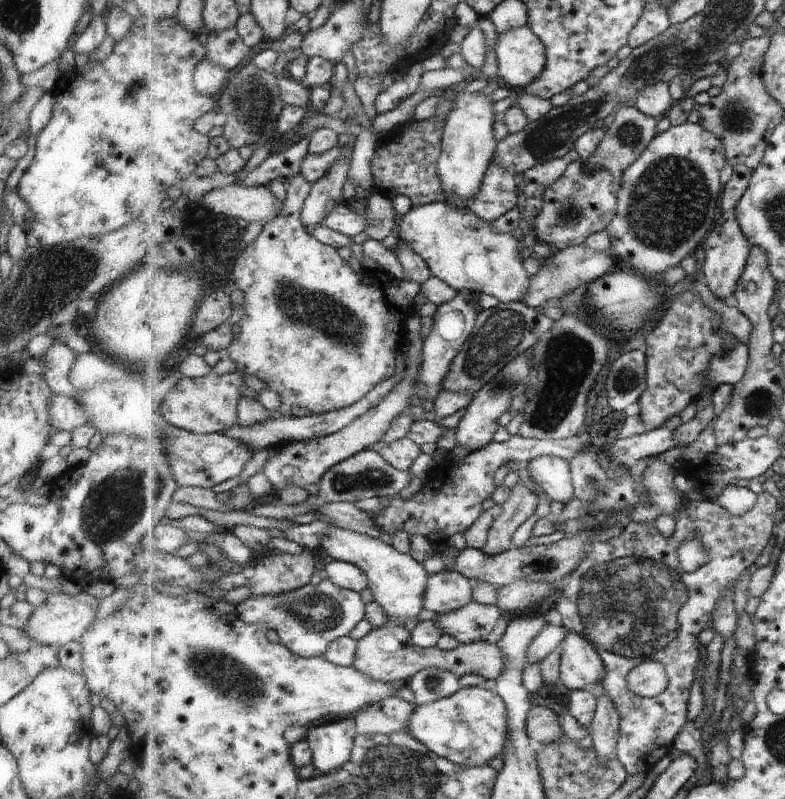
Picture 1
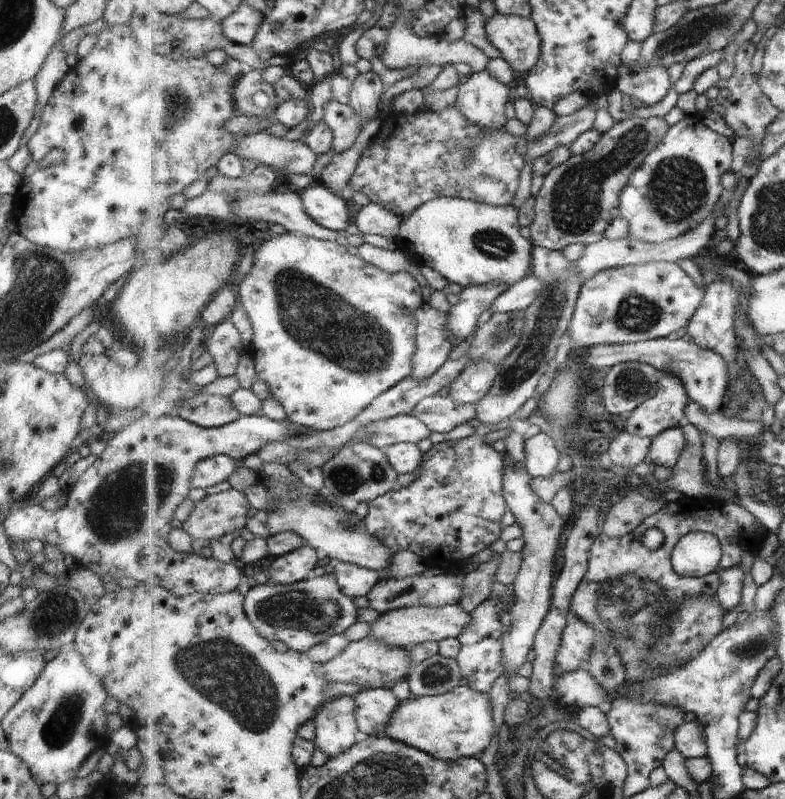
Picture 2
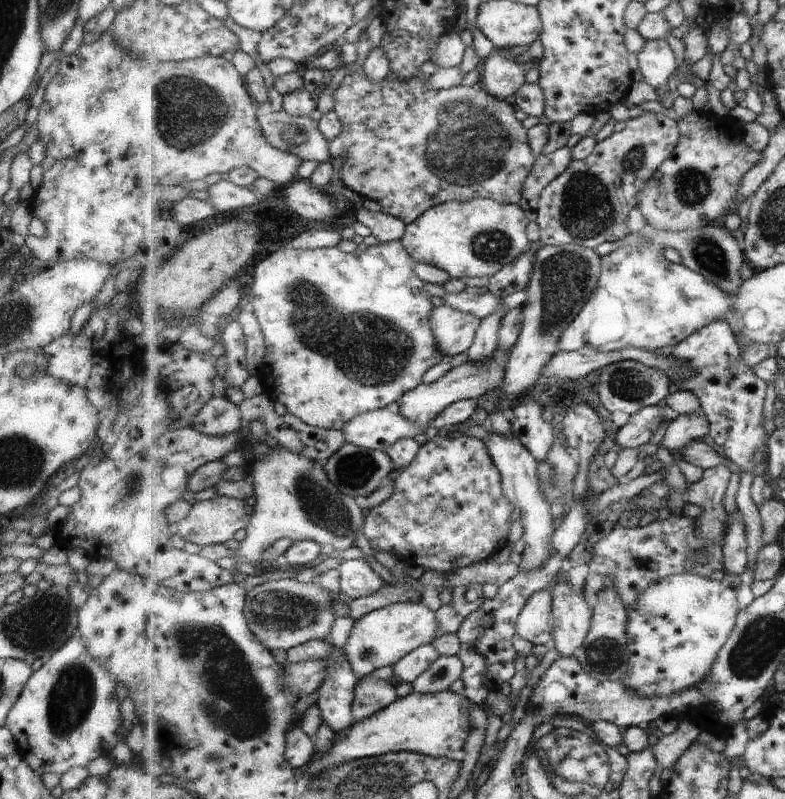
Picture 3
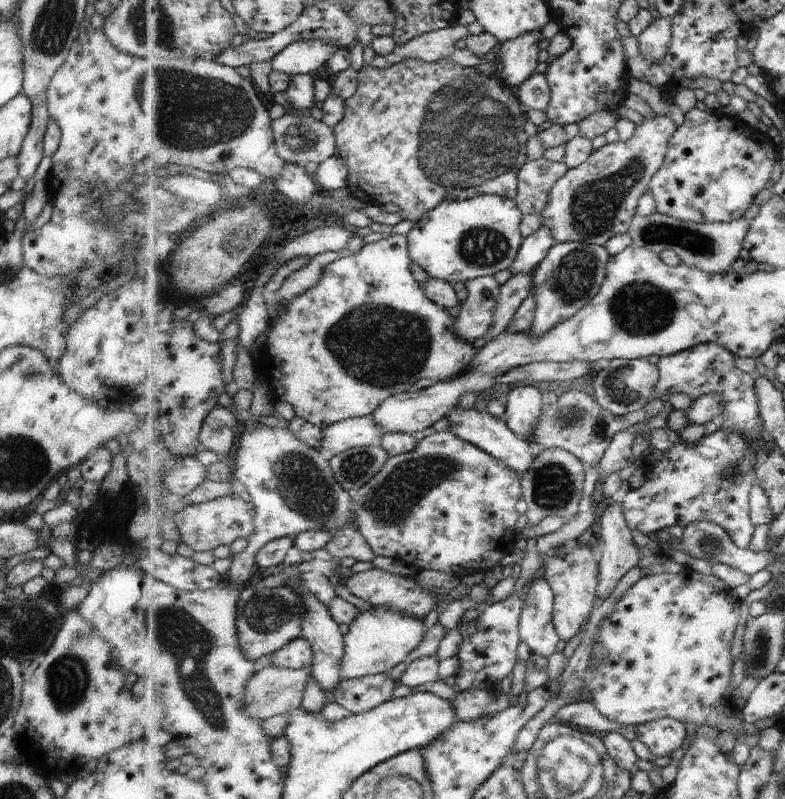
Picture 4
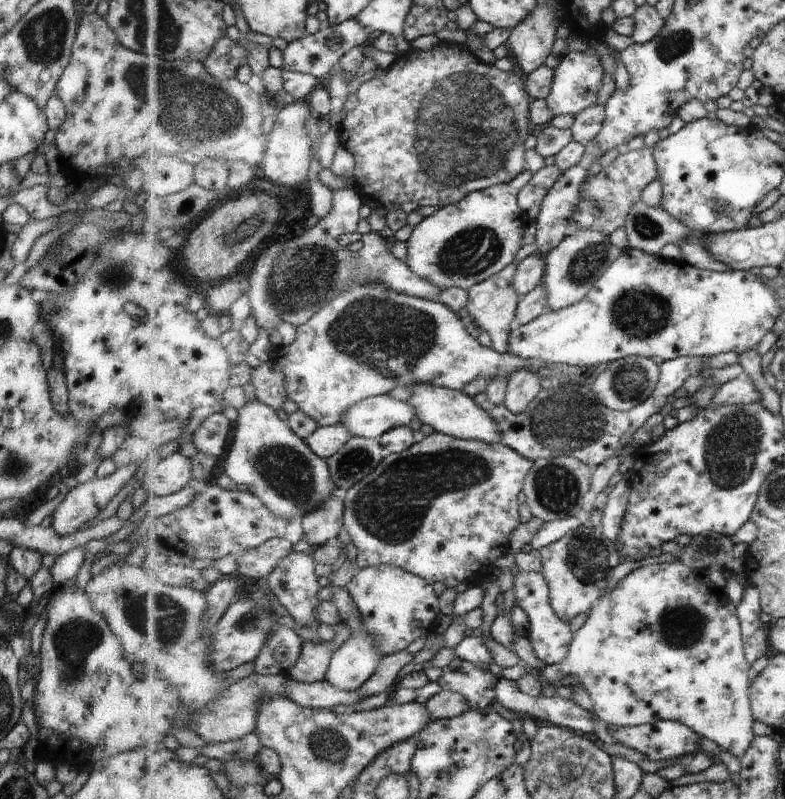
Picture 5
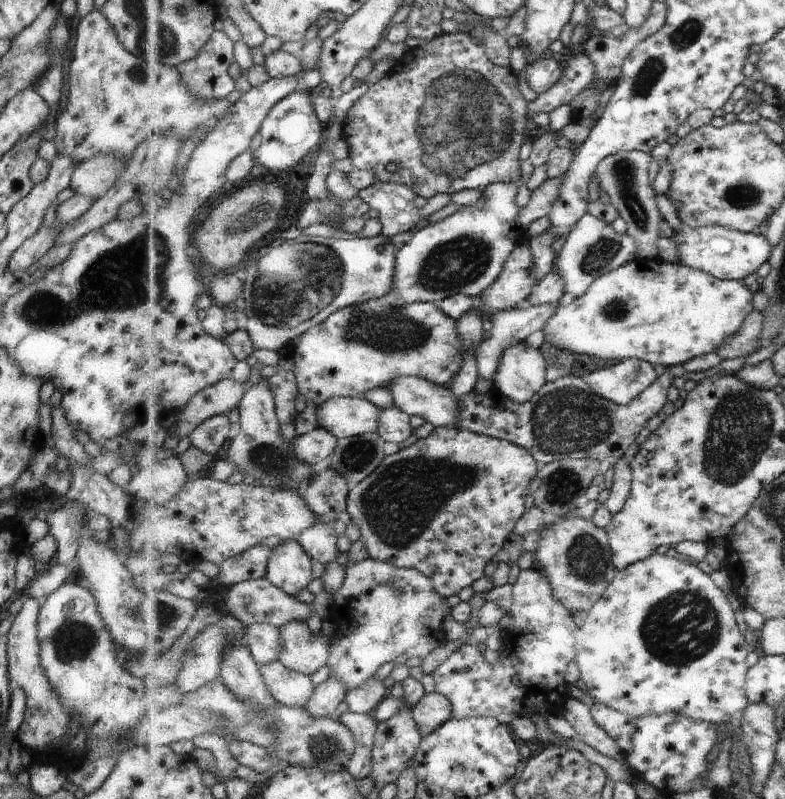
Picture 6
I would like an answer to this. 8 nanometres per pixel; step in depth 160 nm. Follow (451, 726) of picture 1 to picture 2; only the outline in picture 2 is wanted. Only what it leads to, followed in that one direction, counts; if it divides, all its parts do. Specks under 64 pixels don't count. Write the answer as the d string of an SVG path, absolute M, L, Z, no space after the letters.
M465 685L444 695L412 697L401 702L387 725L385 735L435 758L453 762L463 757L478 757L489 748L495 732L491 698Z

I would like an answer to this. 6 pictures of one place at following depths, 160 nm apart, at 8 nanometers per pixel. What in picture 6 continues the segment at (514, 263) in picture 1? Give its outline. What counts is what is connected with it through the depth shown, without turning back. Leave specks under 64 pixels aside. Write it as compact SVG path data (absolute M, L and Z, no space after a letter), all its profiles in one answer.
M524 182L495 183L482 192L480 198L471 206L464 206L455 214L439 223L431 223L418 231L397 252L395 284L391 297L387 301L392 306L407 306L413 302L431 302L444 300L449 296L465 294L479 297L487 288L501 277L511 254L526 240L526 232L519 228L517 216L521 207L515 204L517 192Z

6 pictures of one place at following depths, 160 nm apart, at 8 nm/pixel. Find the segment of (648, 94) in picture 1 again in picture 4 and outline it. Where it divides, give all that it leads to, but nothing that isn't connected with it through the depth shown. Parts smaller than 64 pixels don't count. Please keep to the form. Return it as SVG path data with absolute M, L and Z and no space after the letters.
M660 17L638 37L640 53L651 60L665 58L672 40L672 20Z

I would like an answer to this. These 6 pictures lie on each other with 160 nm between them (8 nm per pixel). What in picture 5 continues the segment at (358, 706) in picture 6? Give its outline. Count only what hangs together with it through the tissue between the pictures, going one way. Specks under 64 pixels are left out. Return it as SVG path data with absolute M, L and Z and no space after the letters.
M403 650L402 652L381 658L381 664L377 666L376 674L373 674L369 681L365 682L365 685L359 689L359 692L365 694L367 698L378 696L385 690L393 689L400 680L399 670L411 663L413 656L414 654Z

